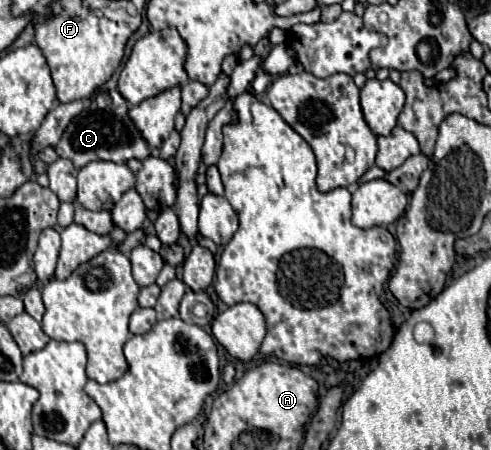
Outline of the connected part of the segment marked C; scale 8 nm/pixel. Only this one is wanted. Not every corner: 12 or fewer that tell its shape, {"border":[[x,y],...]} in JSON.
{"border":[[119,90],[93,96],[55,146],[77,168],[151,154]]}

